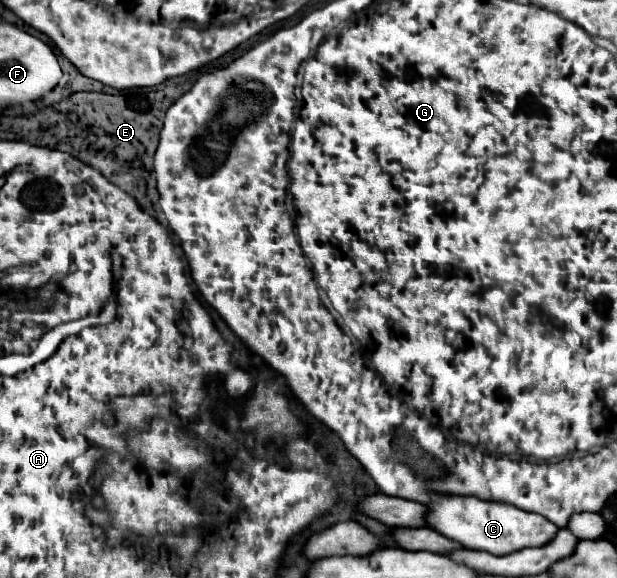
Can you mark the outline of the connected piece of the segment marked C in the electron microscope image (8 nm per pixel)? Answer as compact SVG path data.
M433 496L429 510L433 510L433 526L429 528L441 530L441 534L447 534L447 538L457 538L457 542L463 542L465 548L485 550L495 556L507 556L523 548L545 546L559 530L541 514L525 512L509 504L479 500L473 496Z

